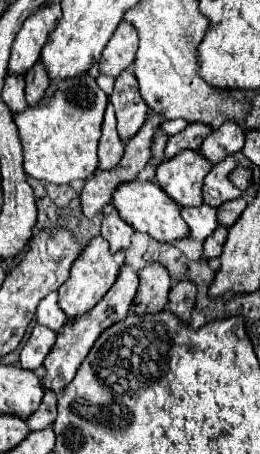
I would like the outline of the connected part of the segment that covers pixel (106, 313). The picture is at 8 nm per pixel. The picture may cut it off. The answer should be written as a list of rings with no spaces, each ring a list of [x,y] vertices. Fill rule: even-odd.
[[[124,264],[120,268],[120,274],[118,274],[118,280],[114,282],[114,286],[106,292],[106,296],[92,308],[88,310],[86,314],[82,316],[76,316],[76,320],[68,320],[62,330],[58,332],[58,338],[56,338],[56,344],[52,346],[52,350],[48,352],[46,360],[44,360],[44,368],[46,368],[46,374],[44,374],[44,390],[52,390],[56,396],[60,396],[64,392],[64,386],[76,376],[80,364],[84,362],[84,358],[88,356],[90,348],[94,346],[96,338],[108,328],[112,326],[114,322],[120,322],[128,316],[128,310],[134,302],[134,296],[136,296],[136,290],[140,286],[140,274],[130,266],[130,264]]]

